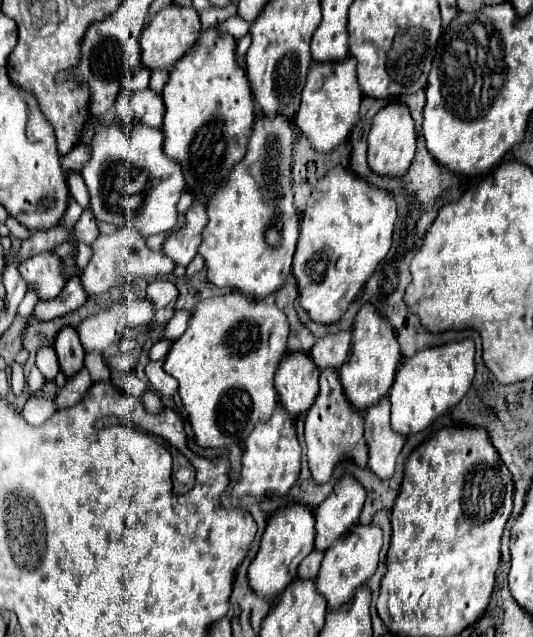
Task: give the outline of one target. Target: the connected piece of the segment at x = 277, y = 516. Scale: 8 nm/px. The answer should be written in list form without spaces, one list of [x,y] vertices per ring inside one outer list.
[[[294,504],[274,512],[266,524],[256,558],[248,566],[248,582],[256,596],[274,602],[284,588],[296,578],[298,564],[314,550],[314,514],[302,504]]]

